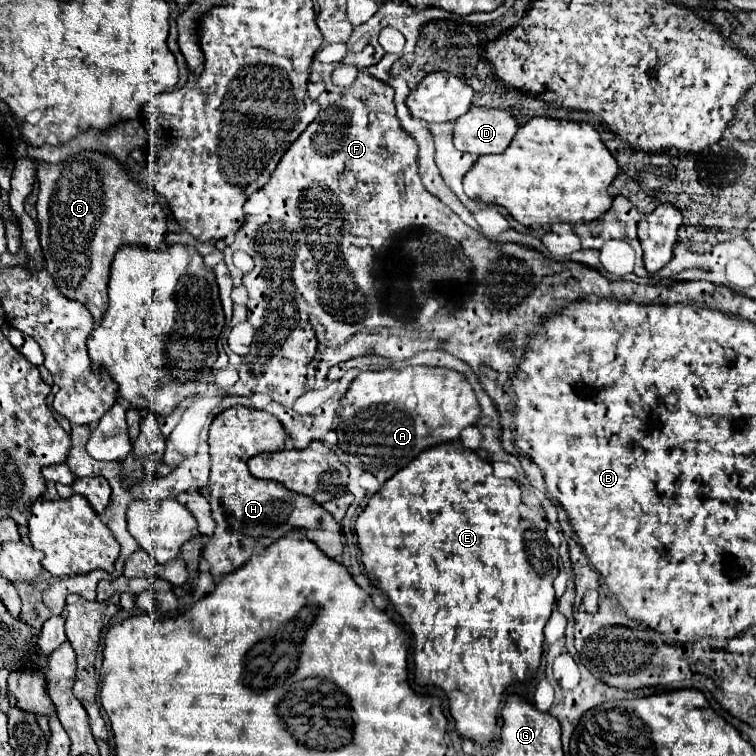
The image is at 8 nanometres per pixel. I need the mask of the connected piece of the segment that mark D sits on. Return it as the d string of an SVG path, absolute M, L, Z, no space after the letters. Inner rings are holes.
M470 108L456 120L454 146L472 156L500 154L508 148L518 122L506 110L496 108Z

